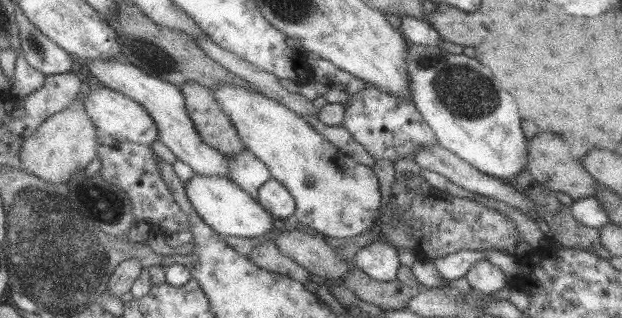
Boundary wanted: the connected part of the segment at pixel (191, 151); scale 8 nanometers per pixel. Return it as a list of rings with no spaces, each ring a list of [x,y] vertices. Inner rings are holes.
[[[87,59],[86,69],[99,81],[99,83],[133,99],[152,118],[158,130],[158,141],[162,142],[168,150],[174,154],[176,160],[182,161],[192,169],[196,175],[206,177],[224,177],[228,179],[228,168],[226,168],[226,157],[220,151],[208,147],[200,140],[187,111],[183,95],[178,86],[158,79],[155,75],[148,75],[138,67],[132,67],[132,63],[120,63],[120,59]]]

